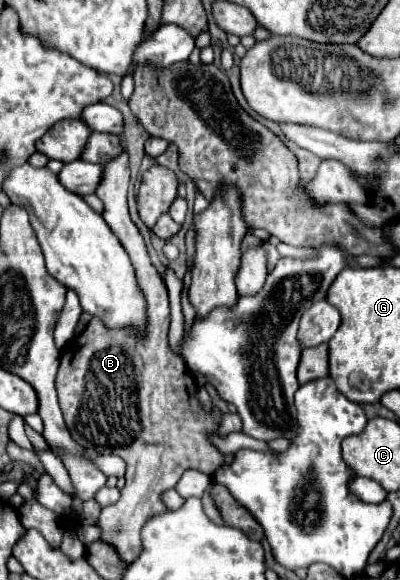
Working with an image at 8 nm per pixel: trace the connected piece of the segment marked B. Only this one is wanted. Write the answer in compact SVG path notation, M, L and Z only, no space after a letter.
M123 145L121 157L115 157L115 161L107 161L103 165L105 173L101 177L101 185L97 187L95 195L103 201L103 219L111 227L111 231L119 237L121 245L131 257L131 263L135 267L137 283L147 299L147 341L139 341L133 331L111 331L105 325L101 325L99 319L91 319L91 323L77 333L63 349L61 349L61 365L57 373L57 395L59 405L67 423L67 429L71 431L71 437L85 449L103 453L109 451L113 455L119 455L127 463L127 485L121 489L121 499L115 505L109 505L101 511L99 527L103 529L103 541L113 545L123 561L133 563L135 557L141 555L141 527L151 515L167 511L161 503L161 493L165 489L175 487L179 477L187 469L199 469L207 475L213 475L219 465L225 463L225 453L221 453L211 441L211 435L219 435L219 423L223 413L213 407L211 411L205 411L201 401L197 399L197 387L195 377L187 369L187 365L169 349L169 299L167 299L167 287L157 273L157 269L151 265L145 243L141 233L137 231L135 223L129 217L127 209L127 187L129 187L129 155Z

